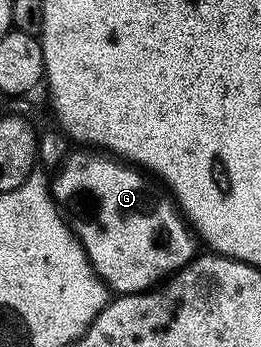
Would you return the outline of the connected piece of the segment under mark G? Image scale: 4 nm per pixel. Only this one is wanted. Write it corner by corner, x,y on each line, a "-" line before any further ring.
75,149
54,172
51,196
59,204
79,244
87,250
95,274
119,295
150,291
160,281
182,271
197,254
197,236
183,218
176,202
154,178
132,165
99,149

